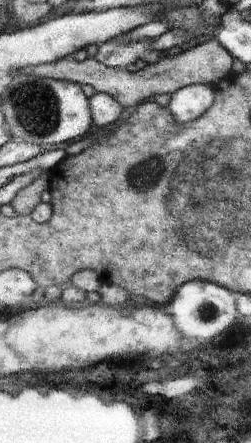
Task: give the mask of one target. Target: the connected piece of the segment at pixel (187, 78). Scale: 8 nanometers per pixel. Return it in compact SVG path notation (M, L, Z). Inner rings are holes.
M216 37L199 44L194 48L185 50L177 55L169 55L160 59L155 64L148 64L144 69L119 69L101 64L99 60L89 58L85 61L77 61L72 57L67 57L49 64L39 64L39 66L27 66L21 70L23 74L40 76L41 78L52 78L53 80L64 80L65 82L76 82L81 86L89 84L97 88L99 92L113 92L119 96L121 104L126 108L126 115L118 123L122 123L141 102L149 101L157 95L171 95L180 88L204 84L214 86L219 80L231 74L233 57L216 39Z

